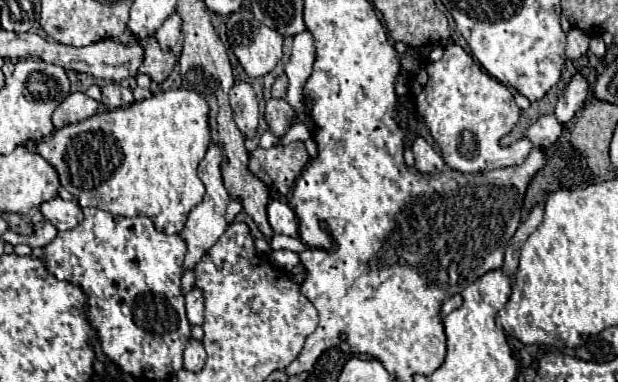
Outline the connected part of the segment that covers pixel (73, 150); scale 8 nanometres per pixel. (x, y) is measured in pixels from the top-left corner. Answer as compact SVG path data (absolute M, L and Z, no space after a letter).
M176 89L176 91L162 91L162 93L156 93L140 103L134 103L130 107L124 107L124 109L116 109L116 111L108 111L108 113L96 113L80 123L74 123L74 125L66 125L62 127L60 131L54 133L52 139L44 141L38 145L38 153L56 169L58 177L60 177L60 185L70 191L74 195L74 199L82 205L82 207L100 207L100 209L106 209L114 215L124 215L124 217L136 217L136 215L146 215L152 219L156 231L162 231L166 235L176 235L182 231L184 223L186 223L186 217L188 213L192 211L192 207L196 207L202 197L204 197L204 185L202 181L198 179L196 175L196 169L198 169L198 163L204 159L206 155L206 149L210 145L210 127L208 127L208 103L204 103L204 99L200 95L196 95L194 91L188 91L188 89Z

